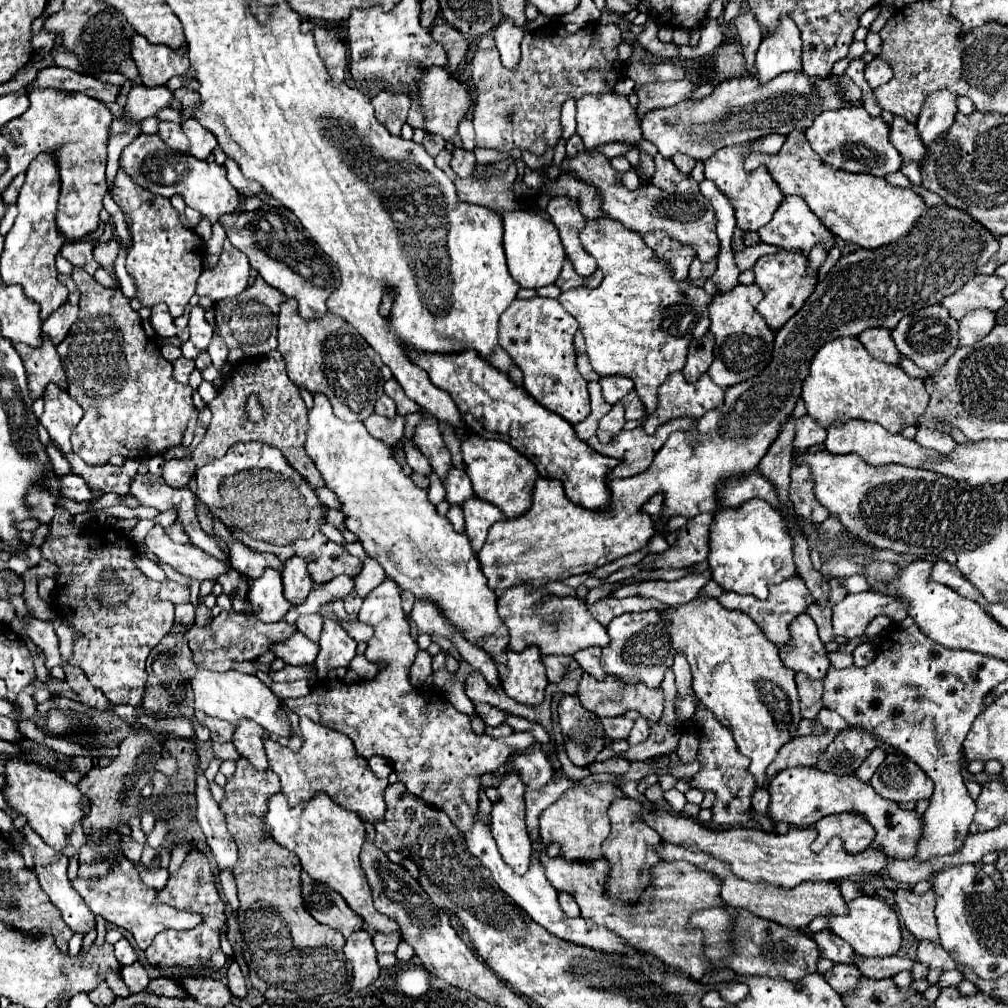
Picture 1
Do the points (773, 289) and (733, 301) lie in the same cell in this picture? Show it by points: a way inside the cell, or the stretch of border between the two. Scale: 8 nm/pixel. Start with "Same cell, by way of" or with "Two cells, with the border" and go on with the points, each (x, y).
Two cells, with the border (755, 283), (763, 292), (763, 300), (756, 306), (757, 311), (763, 316), (763, 319), (766, 319), (767, 325), (775, 333)

